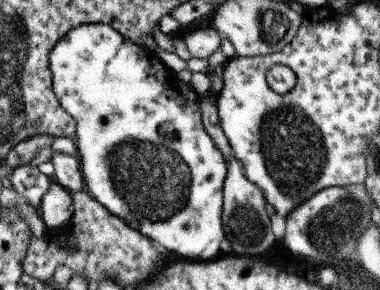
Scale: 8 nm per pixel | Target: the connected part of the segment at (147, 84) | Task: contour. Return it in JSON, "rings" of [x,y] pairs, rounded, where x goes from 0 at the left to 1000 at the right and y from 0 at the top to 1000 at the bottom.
{"rings":[[[234,79],[211,83],[187,97],[129,186],[129,224],[139,276],[139,307],[161,366],[197,414],[195,455],[203,534],[211,548],[213,586],[221,607],[224,655],[237,676],[261,693],[292,738],[324,755],[339,779],[366,797],[397,828],[424,834],[439,862],[471,869],[497,890],[545,890],[561,897],[582,879],[576,848],[592,824],[584,769],[587,641],[600,593],[600,559],[587,541],[587,521],[561,493],[561,476],[537,448],[532,390],[526,379],[529,328],[518,324],[497,286],[484,293],[468,279],[463,252],[434,231],[413,200],[400,169],[358,152],[308,110],[284,83]]]}

